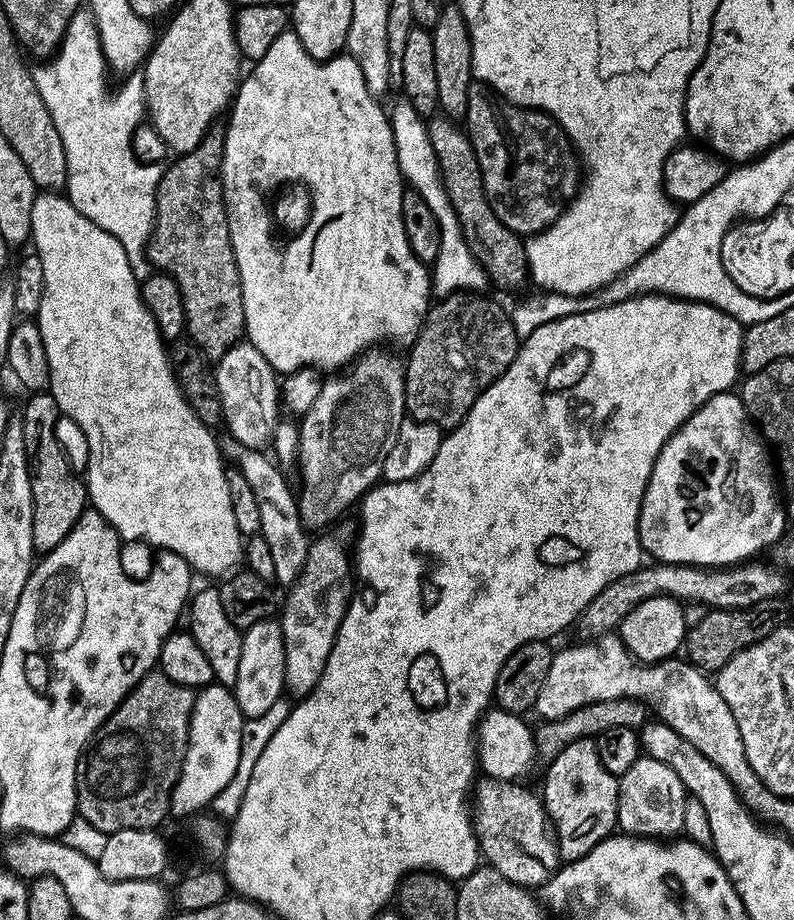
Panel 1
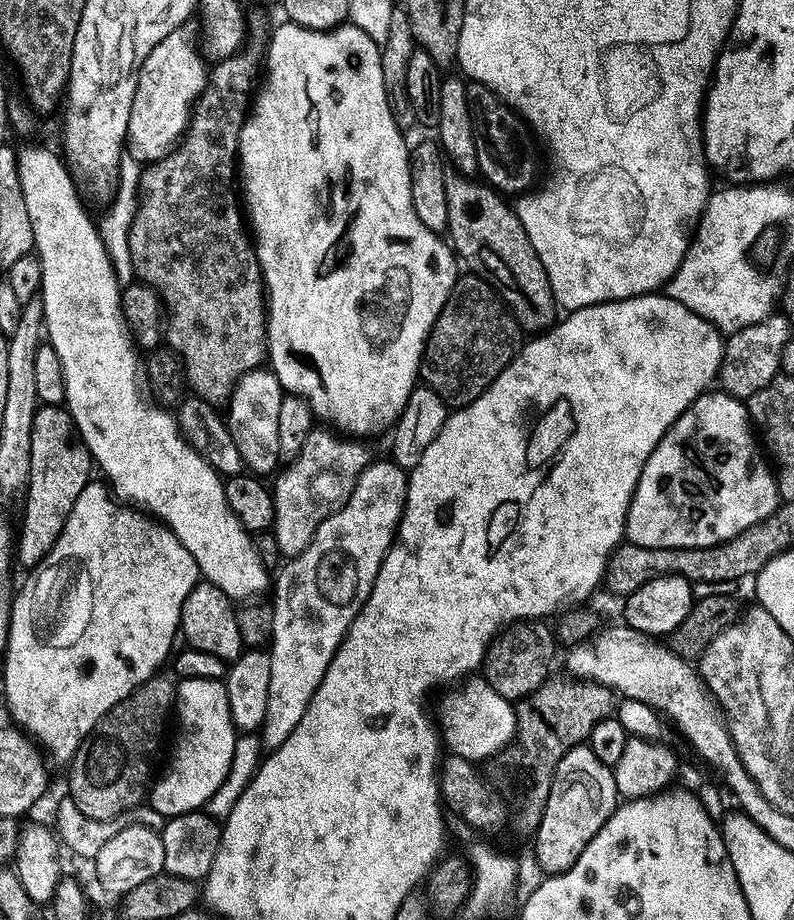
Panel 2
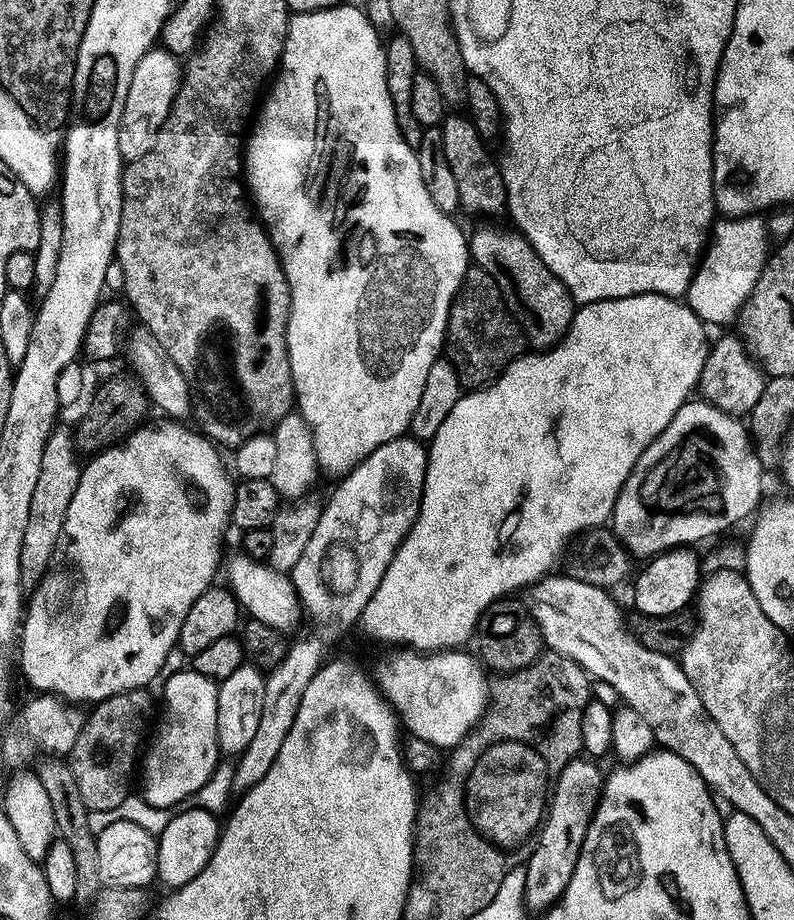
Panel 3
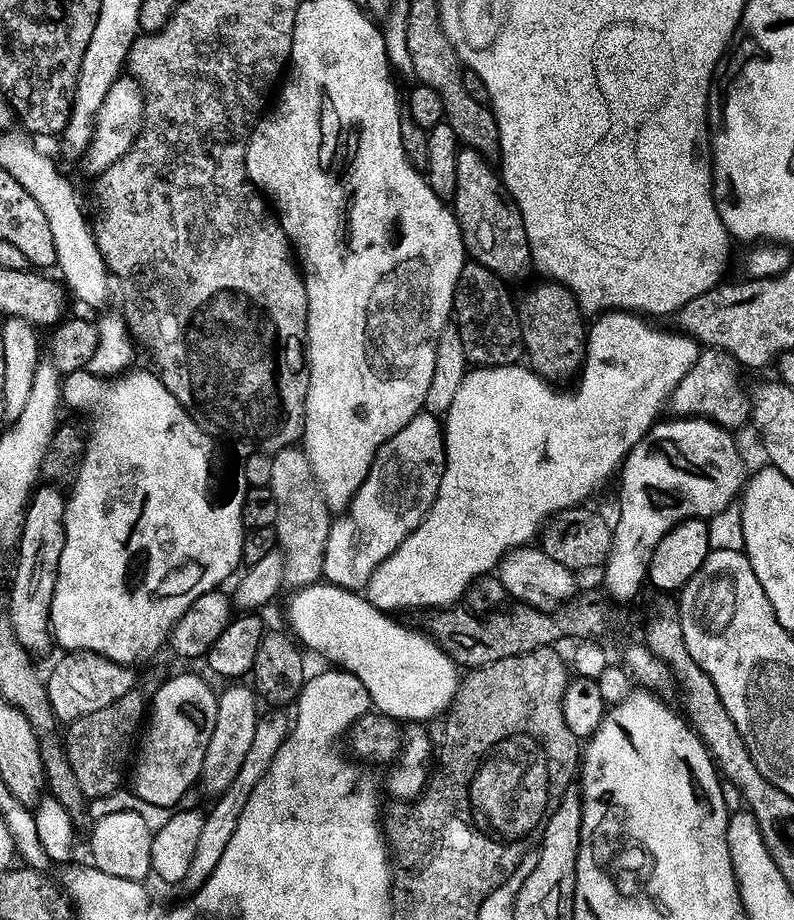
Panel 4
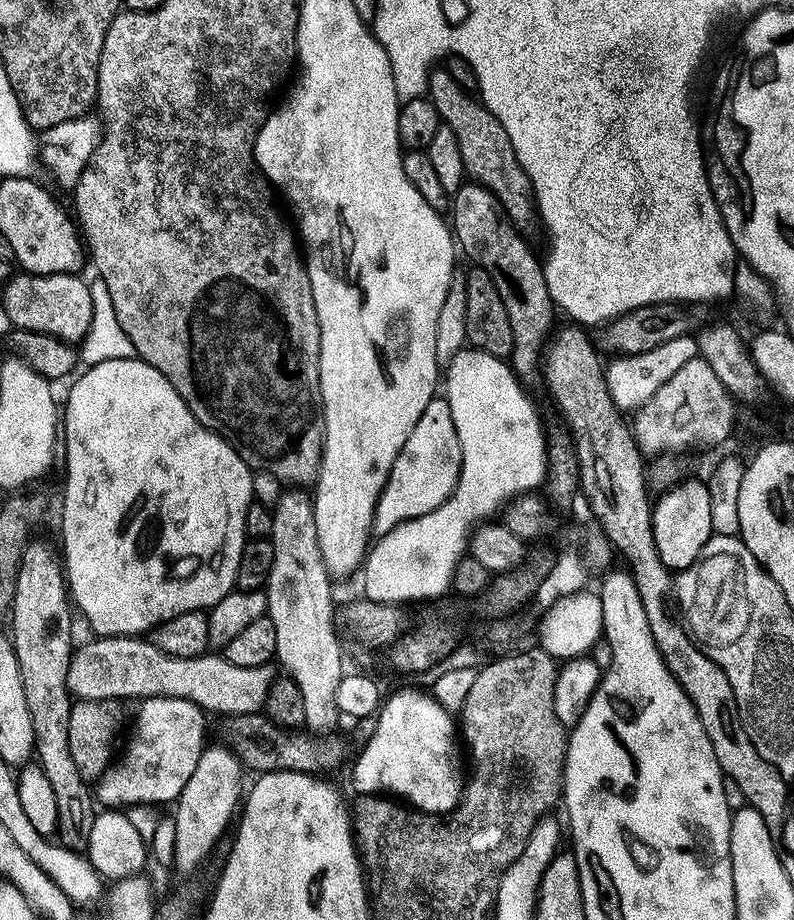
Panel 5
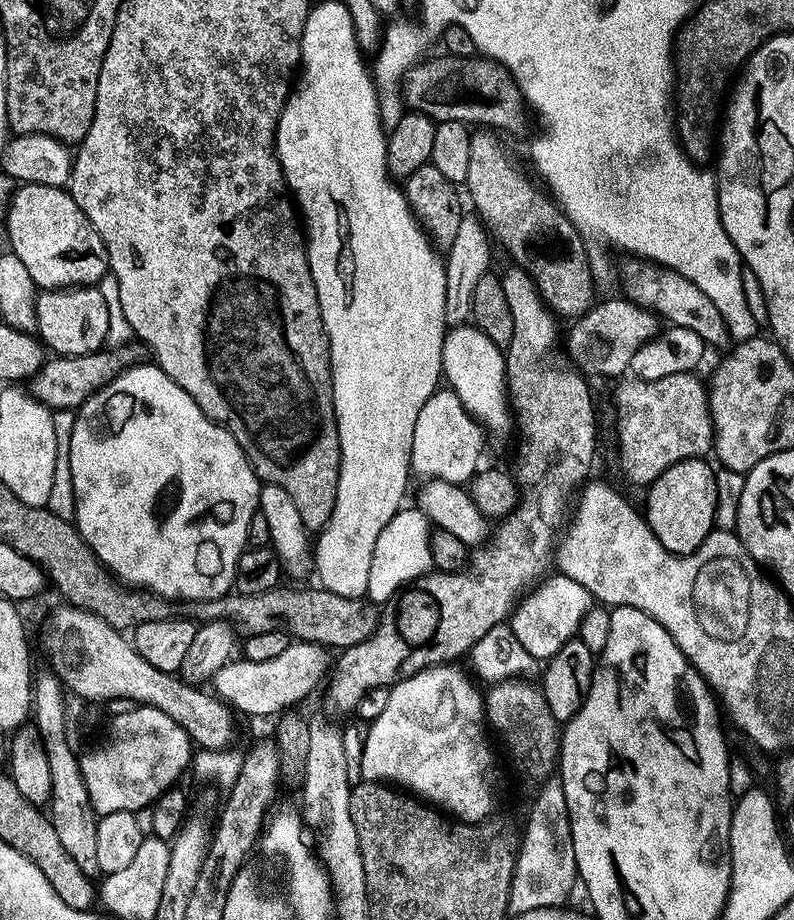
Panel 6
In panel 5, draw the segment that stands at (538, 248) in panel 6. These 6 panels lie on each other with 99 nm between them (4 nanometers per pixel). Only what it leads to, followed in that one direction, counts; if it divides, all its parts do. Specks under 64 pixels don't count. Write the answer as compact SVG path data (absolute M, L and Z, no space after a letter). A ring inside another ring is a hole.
M444 66L433 67L428 74L427 99L432 101L438 110L441 121L458 138L458 151L462 153L464 171L475 183L489 188L500 199L504 213L517 226L525 226L534 220L534 201L532 199L532 183L518 162L518 154L514 154L514 146L510 146L510 137L502 130L502 122L490 114L490 110L473 98L467 91L454 82Z

